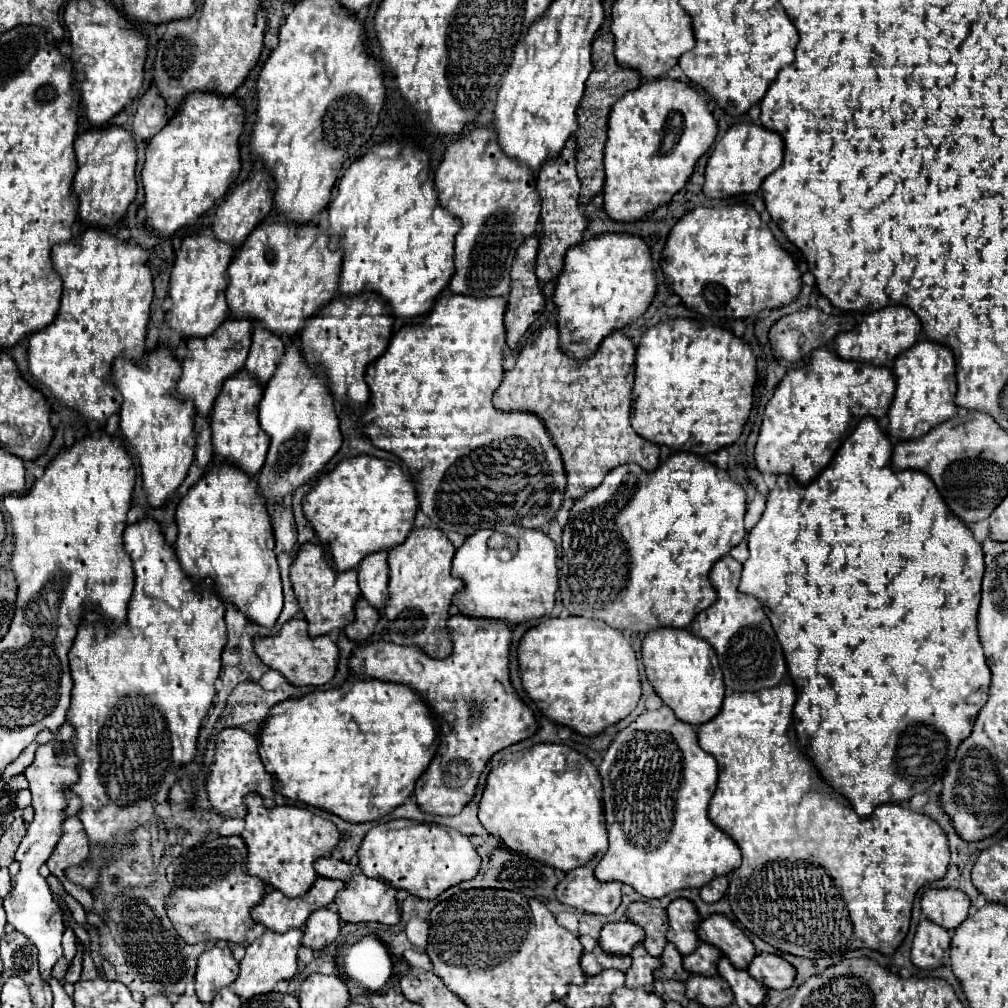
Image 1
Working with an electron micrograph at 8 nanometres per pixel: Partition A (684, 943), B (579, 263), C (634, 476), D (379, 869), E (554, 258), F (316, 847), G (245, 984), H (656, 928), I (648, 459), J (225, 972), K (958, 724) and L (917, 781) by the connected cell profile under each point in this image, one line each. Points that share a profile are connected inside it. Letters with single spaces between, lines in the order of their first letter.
A
B
C
D
E
F
G
H
I
J
K L

